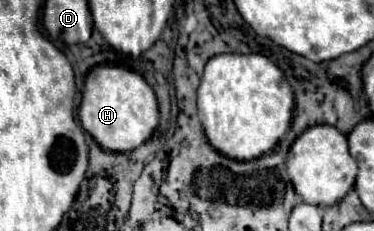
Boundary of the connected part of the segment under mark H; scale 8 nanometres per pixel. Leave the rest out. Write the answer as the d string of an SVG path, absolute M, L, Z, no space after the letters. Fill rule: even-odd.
M95 66L85 80L79 106L81 126L107 152L131 152L145 144L159 124L157 98L145 78L121 66Z

